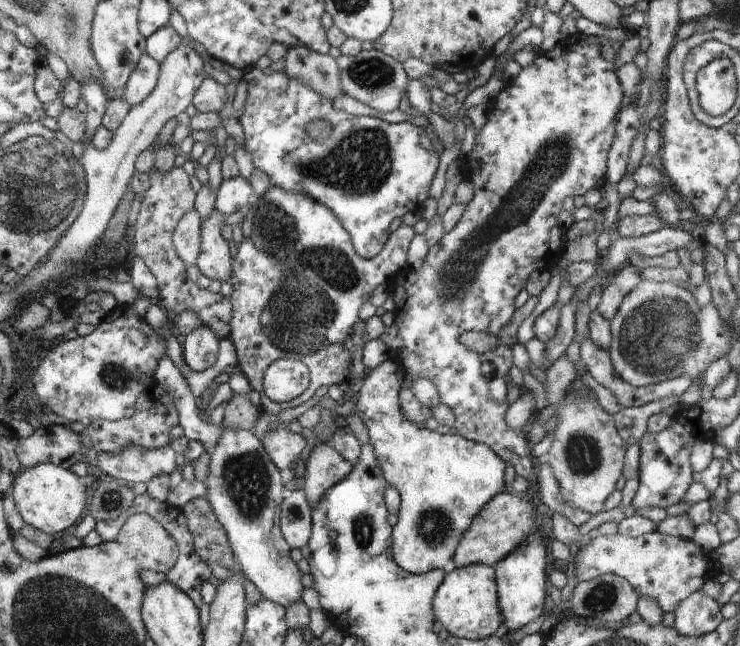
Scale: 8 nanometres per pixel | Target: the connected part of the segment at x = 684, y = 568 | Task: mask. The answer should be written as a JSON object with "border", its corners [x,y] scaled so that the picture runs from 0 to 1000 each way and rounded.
{"border":[[[880,822],[865,831],[851,831],[839,825],[823,830],[807,830],[797,842],[792,842],[778,861],[769,864],[776,870],[778,901],[791,901],[816,889],[830,889],[843,895],[859,915],[862,923],[873,923],[881,932],[886,932],[896,949],[908,950],[916,941],[922,929],[927,929],[932,920],[943,916],[951,901],[957,896],[968,896],[972,889],[973,873],[955,864],[953,851],[943,845],[936,836],[911,831],[895,827],[889,822]]]}

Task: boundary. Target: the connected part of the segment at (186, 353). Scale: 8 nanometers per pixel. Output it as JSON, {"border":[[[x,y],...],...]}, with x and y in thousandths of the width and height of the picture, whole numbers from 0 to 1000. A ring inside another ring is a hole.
{"border":[[[276,498],[251,522],[243,522],[249,562],[264,576],[286,570],[293,560],[299,525],[292,520],[289,500]]]}

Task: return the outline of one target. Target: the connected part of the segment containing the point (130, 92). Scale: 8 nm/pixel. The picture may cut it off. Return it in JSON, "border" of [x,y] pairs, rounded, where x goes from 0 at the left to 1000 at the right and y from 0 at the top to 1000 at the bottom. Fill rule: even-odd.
{"border":[[[195,80],[184,107],[176,115],[170,136],[168,136],[168,146],[165,146],[165,152],[176,163],[176,167],[186,164],[189,158],[203,149],[205,139],[211,135],[215,113],[216,99]]]}

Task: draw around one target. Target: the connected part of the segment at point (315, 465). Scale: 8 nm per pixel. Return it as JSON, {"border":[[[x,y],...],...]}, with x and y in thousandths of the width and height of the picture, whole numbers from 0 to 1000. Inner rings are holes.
{"border":[[[442,686],[424,690],[414,703],[414,724],[408,743],[408,757],[419,786],[427,786],[435,768],[457,746],[468,741],[476,728],[476,721]]]}

